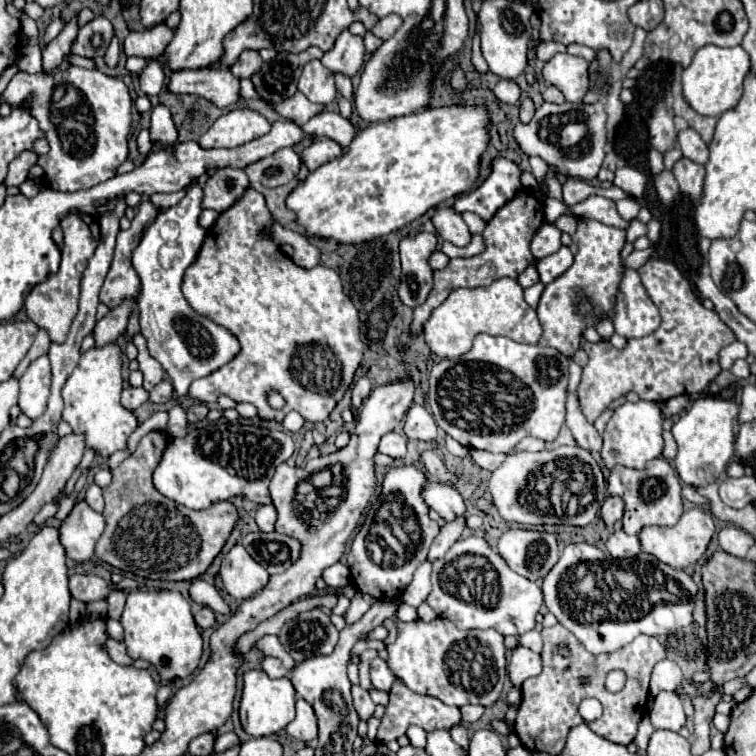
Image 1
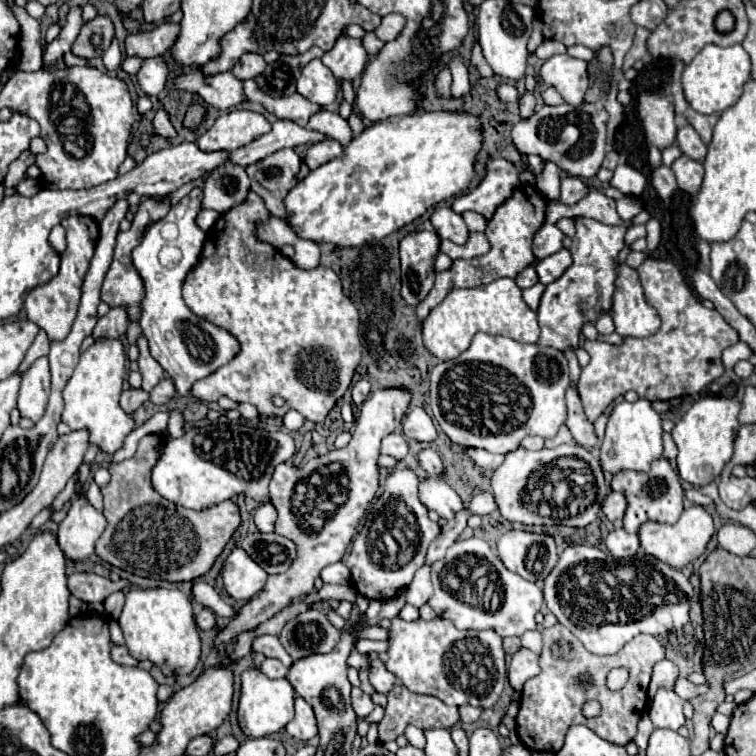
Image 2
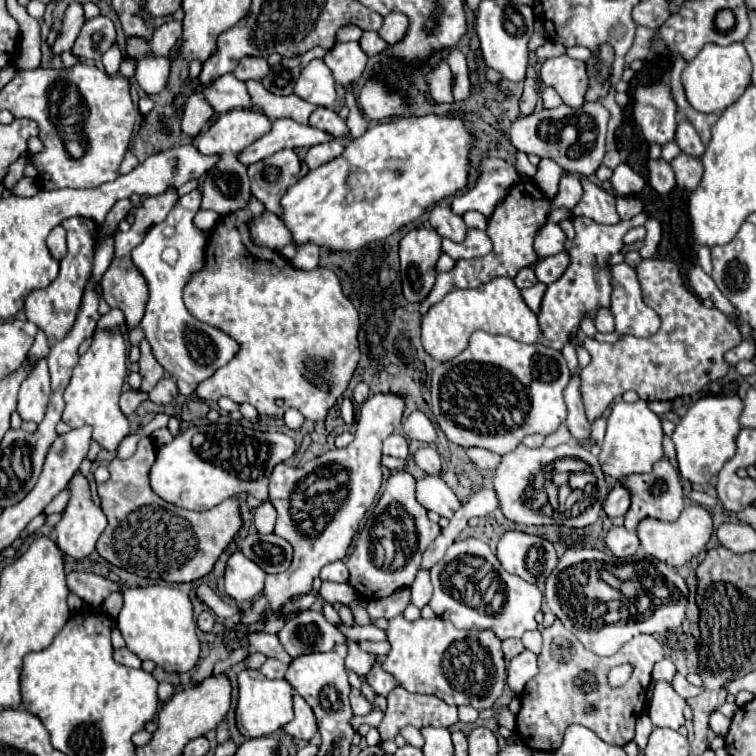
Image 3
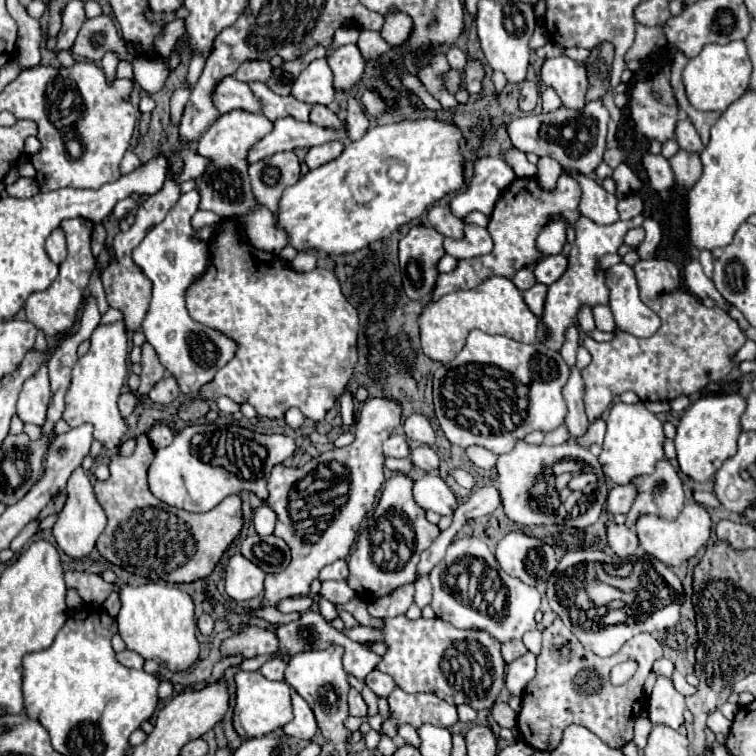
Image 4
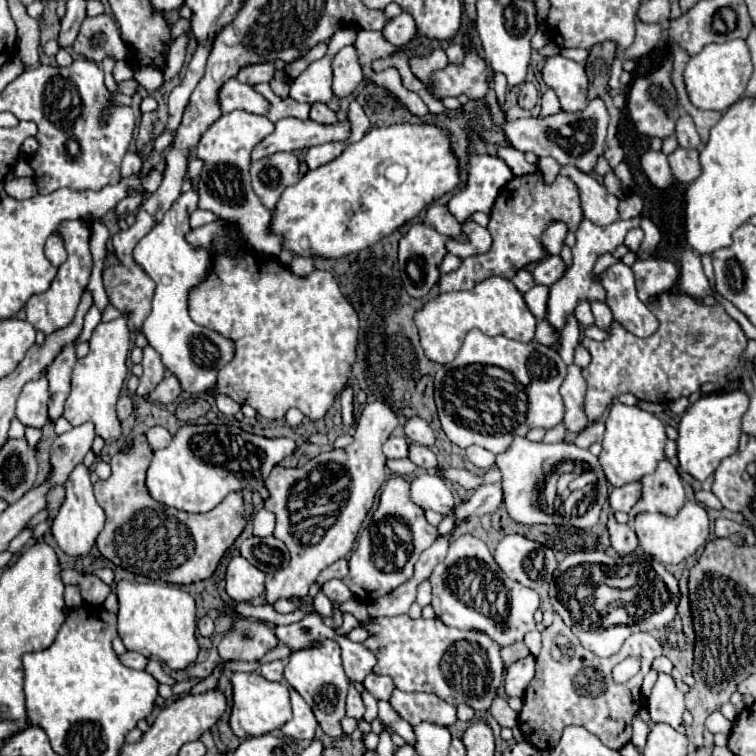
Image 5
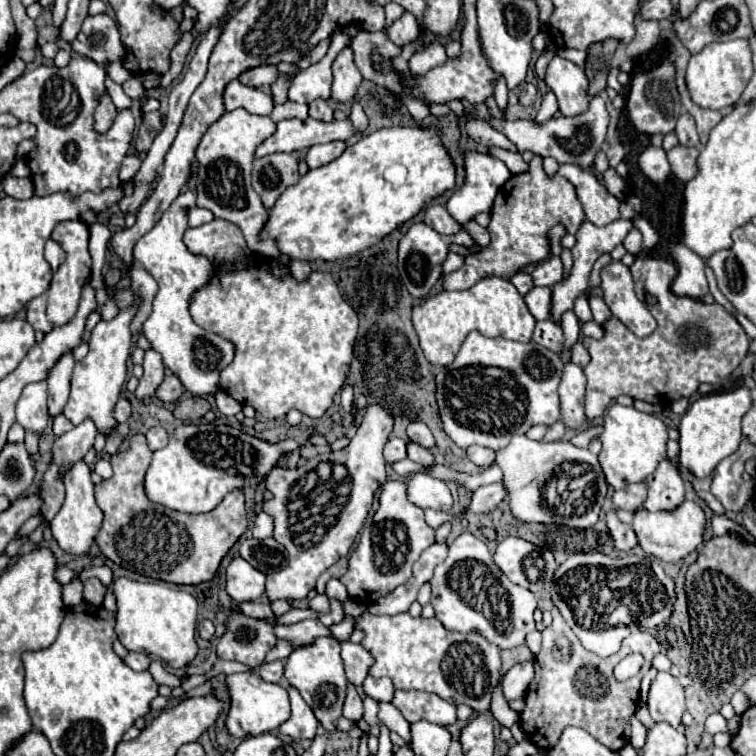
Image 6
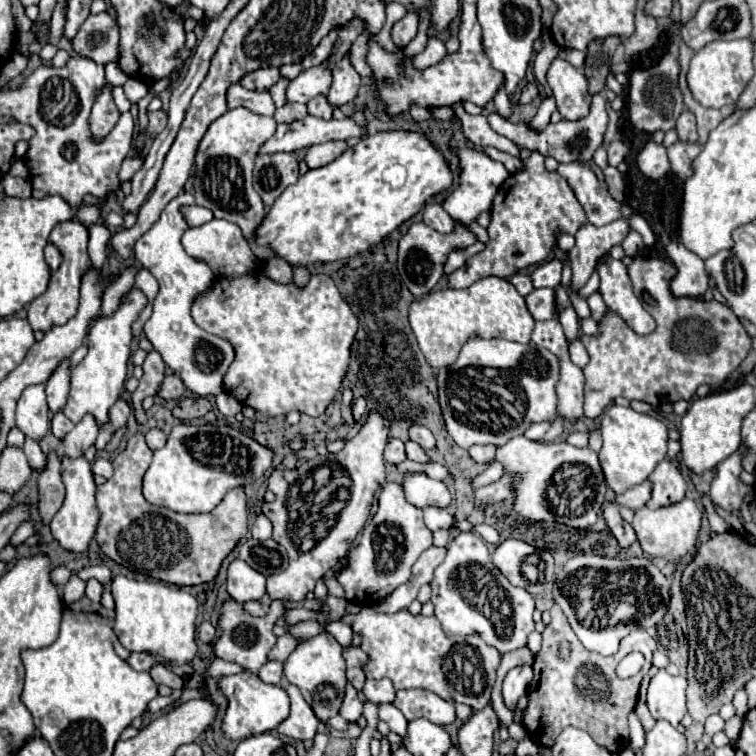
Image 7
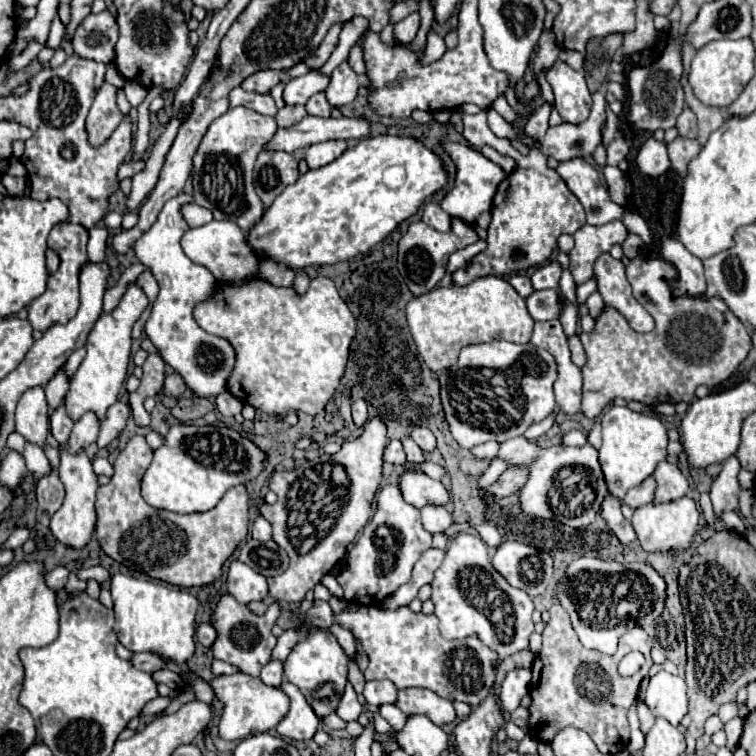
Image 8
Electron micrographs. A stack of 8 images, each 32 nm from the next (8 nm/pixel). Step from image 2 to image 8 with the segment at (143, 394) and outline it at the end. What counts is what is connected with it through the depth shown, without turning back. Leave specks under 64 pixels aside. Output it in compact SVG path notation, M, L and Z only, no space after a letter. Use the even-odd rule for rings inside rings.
M116 402L108 408L106 420L100 424L100 434L98 434L98 448L106 448L126 426L126 420L130 416L130 406L124 402Z

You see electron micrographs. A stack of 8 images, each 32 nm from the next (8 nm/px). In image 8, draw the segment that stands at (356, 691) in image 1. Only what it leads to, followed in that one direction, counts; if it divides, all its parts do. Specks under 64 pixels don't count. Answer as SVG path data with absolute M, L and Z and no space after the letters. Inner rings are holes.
M348 682L346 684L346 690L344 690L344 696L340 700L340 706L338 706L338 712L336 712L342 720L350 722L350 720L358 720L358 716L362 714L362 704L358 702L356 698L356 690L352 688L352 684Z

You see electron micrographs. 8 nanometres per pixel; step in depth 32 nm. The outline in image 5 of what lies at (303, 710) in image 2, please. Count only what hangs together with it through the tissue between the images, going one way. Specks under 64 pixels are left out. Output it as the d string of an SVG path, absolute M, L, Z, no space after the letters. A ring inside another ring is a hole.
M290 688L290 700L292 700L292 720L286 722L280 730L290 736L290 738L296 738L296 740L312 740L314 734L316 734L316 718L310 710L310 706L304 702L304 698L294 690Z

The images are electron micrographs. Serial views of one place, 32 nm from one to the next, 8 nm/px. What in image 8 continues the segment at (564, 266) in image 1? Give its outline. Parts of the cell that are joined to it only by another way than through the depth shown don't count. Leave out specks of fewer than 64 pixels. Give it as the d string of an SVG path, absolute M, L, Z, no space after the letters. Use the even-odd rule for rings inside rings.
M552 260L552 262L548 262L548 264L540 266L540 268L536 268L536 272L532 274L532 286L534 286L534 290L558 288L560 274L562 274L562 266L556 260Z

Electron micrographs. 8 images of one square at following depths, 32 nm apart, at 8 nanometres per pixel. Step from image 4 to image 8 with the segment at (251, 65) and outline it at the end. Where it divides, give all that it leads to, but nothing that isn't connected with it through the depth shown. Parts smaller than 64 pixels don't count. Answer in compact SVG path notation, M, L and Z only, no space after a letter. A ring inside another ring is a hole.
M260 70L260 72L254 72L250 74L244 82L242 82L242 88L248 90L248 92L270 92L272 86L276 86L282 78L282 72L280 70Z

